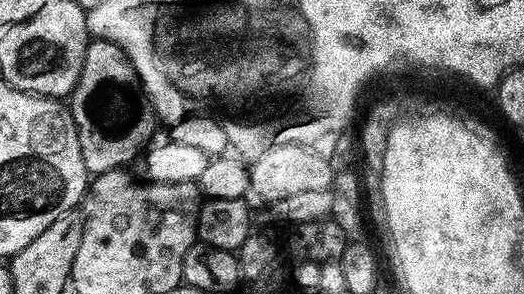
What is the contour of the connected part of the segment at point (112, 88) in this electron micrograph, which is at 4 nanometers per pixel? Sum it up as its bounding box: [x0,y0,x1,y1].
[68,38,156,174]

